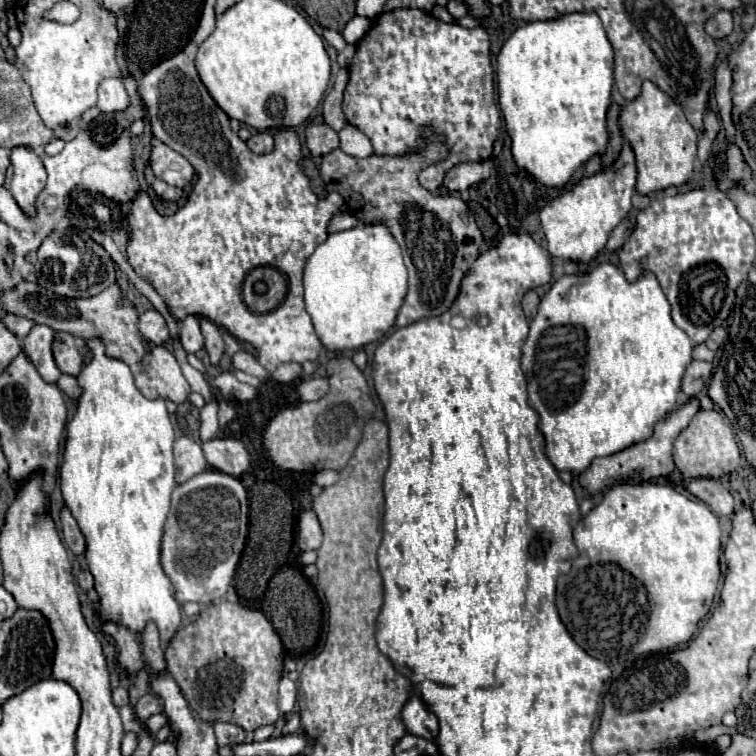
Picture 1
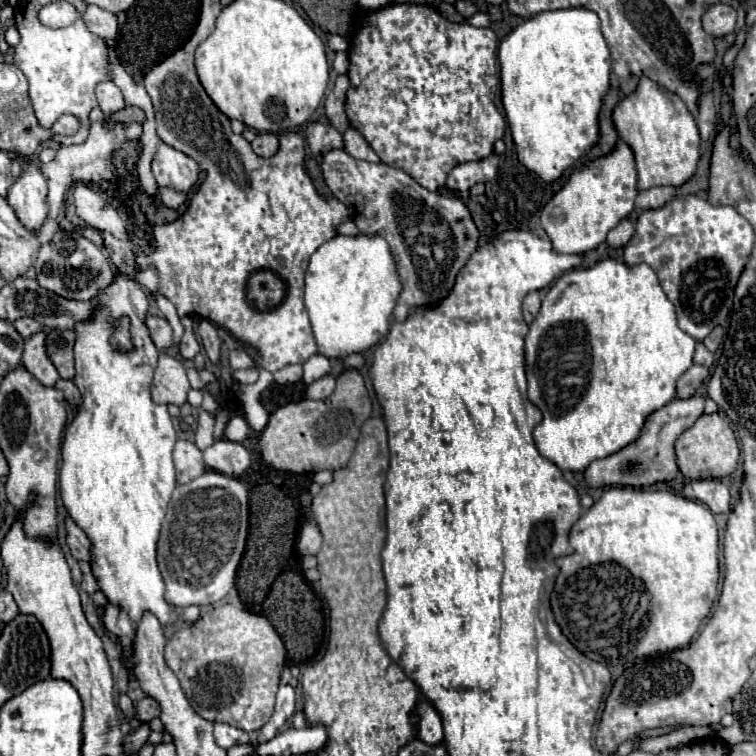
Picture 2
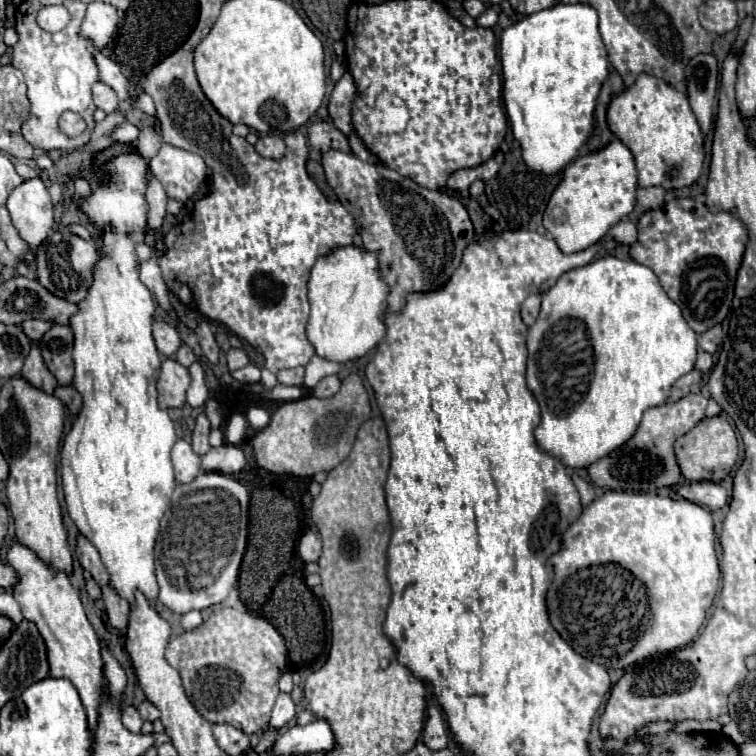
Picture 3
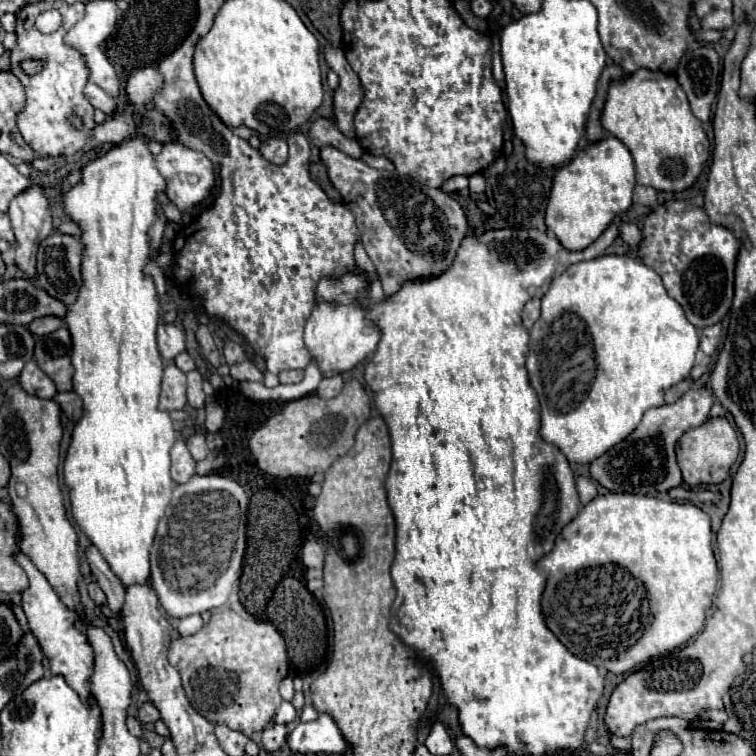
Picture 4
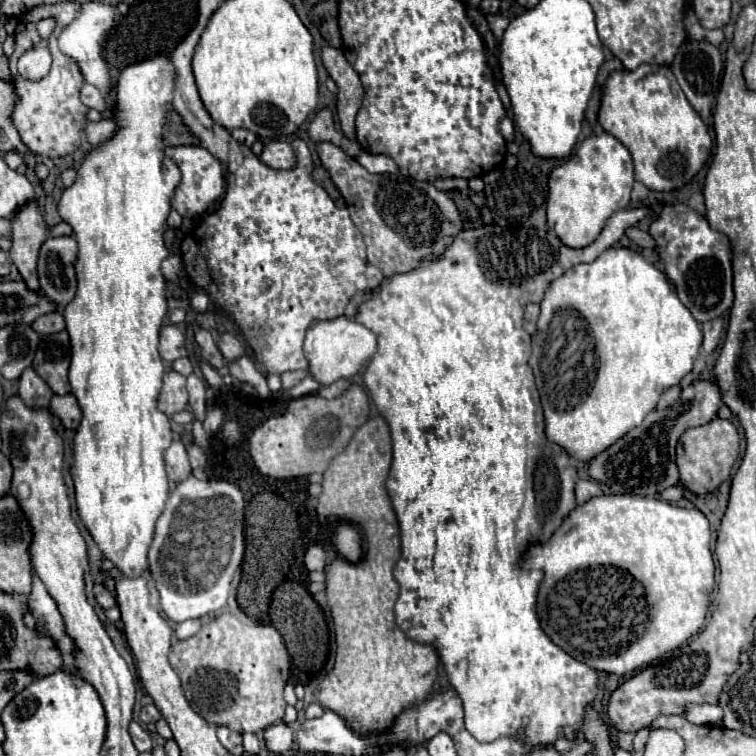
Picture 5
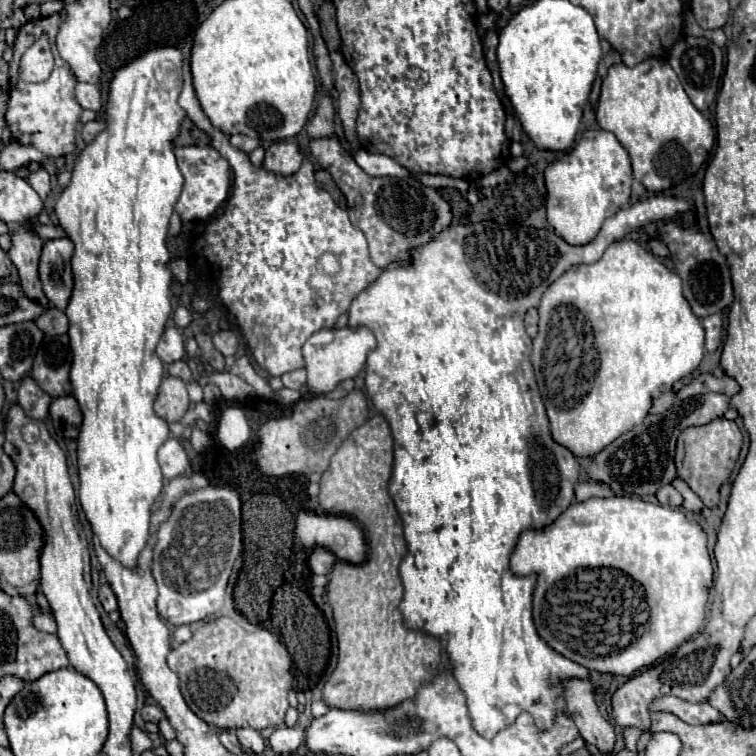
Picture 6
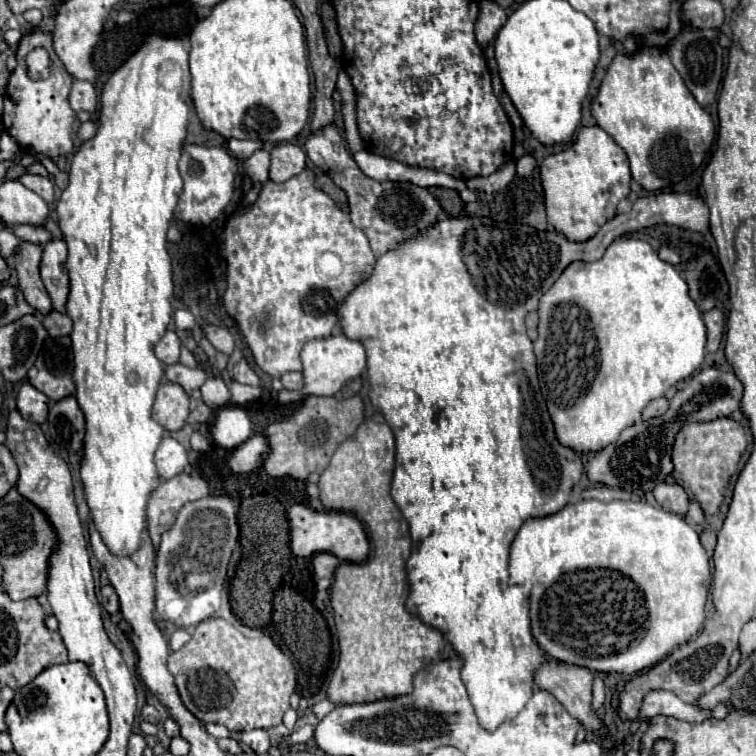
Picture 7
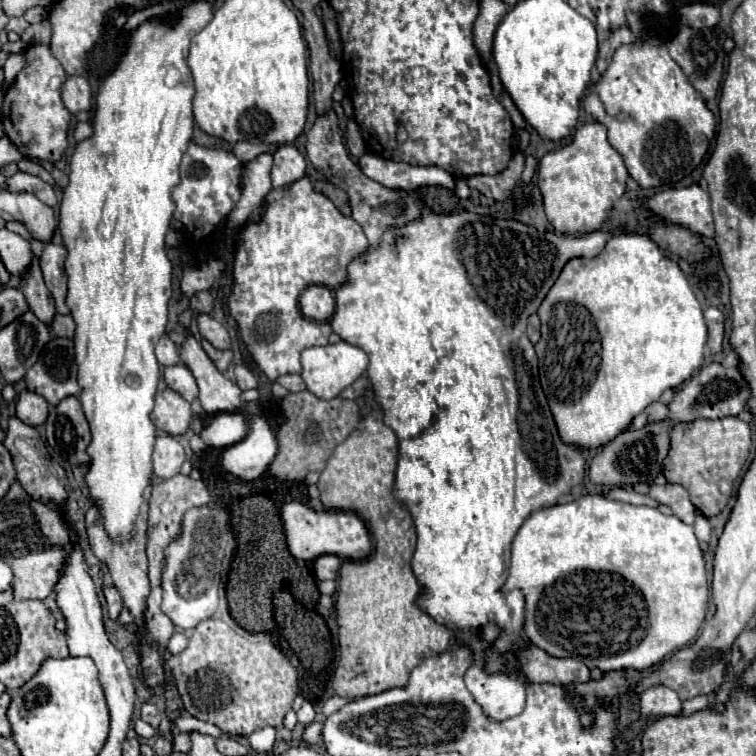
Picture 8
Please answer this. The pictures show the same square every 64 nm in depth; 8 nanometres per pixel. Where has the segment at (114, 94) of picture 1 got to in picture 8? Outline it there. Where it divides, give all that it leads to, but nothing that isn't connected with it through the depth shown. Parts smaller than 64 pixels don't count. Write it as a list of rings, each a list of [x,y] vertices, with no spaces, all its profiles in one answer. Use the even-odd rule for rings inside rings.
[[[70,76],[62,86],[62,102],[72,114],[80,110],[90,110],[92,90],[88,80],[84,76]]]

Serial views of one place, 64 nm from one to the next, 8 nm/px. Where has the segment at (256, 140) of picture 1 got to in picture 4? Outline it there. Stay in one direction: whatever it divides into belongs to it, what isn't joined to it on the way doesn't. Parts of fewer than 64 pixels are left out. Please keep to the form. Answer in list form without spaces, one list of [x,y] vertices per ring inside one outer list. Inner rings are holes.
[[[282,138],[262,140],[260,154],[262,154],[268,162],[272,162],[272,164],[276,164],[276,166],[286,164],[286,160],[288,160],[288,144],[286,144],[286,140],[282,140]]]

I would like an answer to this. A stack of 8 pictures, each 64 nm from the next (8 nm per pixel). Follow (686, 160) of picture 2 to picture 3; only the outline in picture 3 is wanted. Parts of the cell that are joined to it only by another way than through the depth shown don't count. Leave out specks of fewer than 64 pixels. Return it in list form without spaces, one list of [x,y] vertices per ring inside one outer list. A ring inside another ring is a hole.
[[[640,74],[632,86],[612,96],[606,112],[608,128],[634,154],[638,186],[678,190],[692,186],[704,162],[704,136],[684,92],[656,76]]]

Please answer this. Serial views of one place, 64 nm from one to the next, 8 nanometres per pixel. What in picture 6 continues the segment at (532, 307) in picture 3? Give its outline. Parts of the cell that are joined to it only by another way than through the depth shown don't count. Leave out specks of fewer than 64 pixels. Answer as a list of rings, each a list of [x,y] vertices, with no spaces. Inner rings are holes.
[[[530,308],[530,310],[526,312],[526,320],[524,320],[524,324],[526,324],[526,332],[528,332],[528,336],[534,338],[536,332],[538,332],[538,312],[536,312],[536,308]]]

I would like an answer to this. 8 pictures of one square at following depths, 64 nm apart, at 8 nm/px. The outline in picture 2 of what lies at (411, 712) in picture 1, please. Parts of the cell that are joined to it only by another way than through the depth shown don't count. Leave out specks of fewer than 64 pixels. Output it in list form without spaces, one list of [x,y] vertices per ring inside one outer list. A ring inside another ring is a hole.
[[[420,700],[416,706],[416,714],[420,716],[418,738],[426,744],[442,744],[444,742],[444,730],[442,730],[442,718],[436,712],[436,708],[430,702]]]

